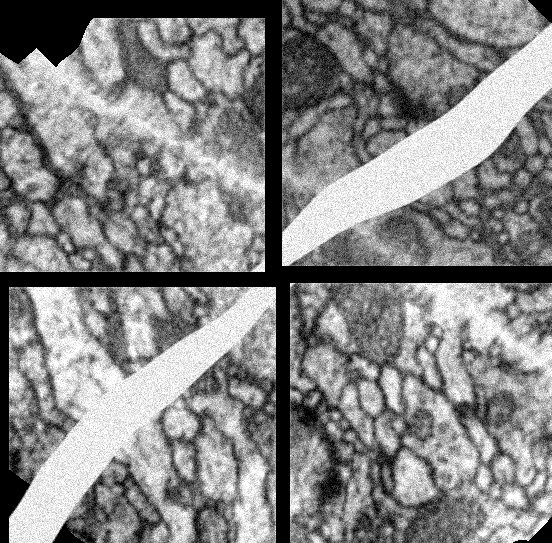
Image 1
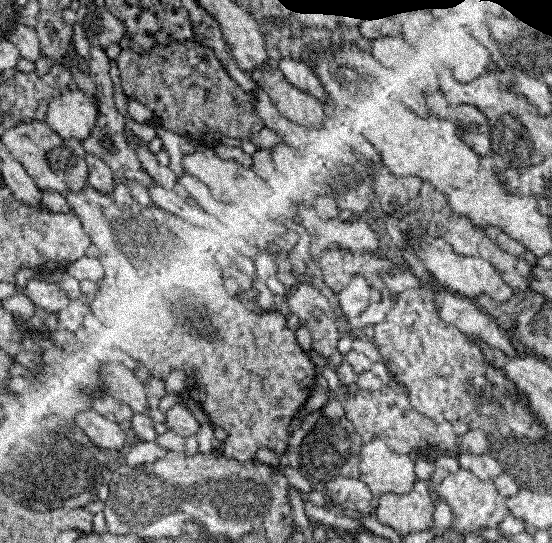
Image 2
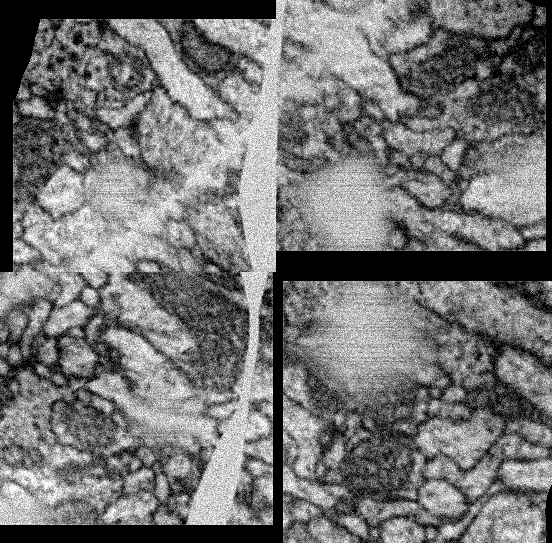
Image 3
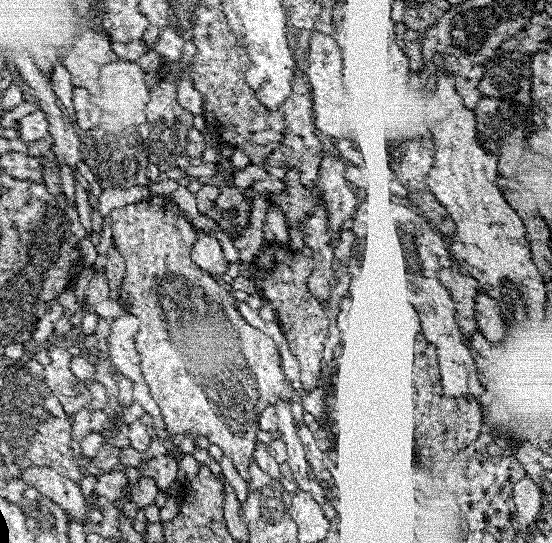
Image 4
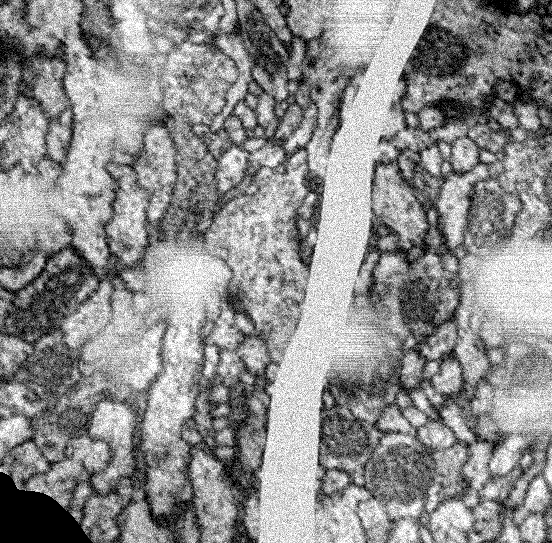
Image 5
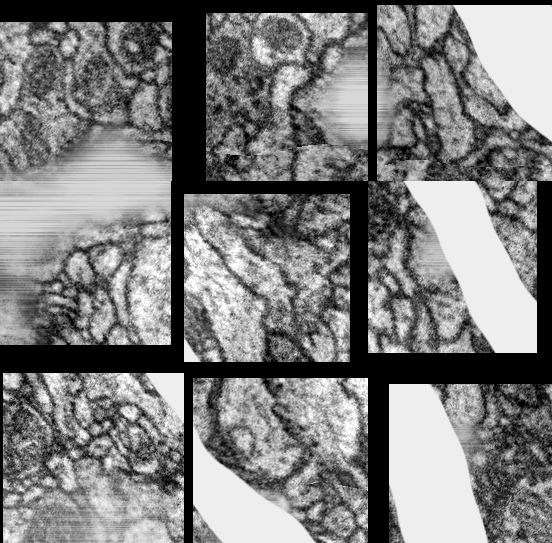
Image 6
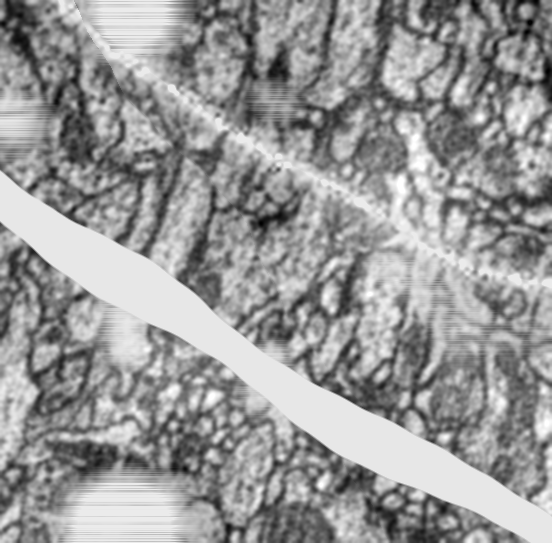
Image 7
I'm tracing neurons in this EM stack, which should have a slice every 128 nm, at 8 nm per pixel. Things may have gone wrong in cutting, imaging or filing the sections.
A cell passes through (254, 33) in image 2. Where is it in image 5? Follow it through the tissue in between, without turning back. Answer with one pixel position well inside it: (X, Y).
(155, 171)

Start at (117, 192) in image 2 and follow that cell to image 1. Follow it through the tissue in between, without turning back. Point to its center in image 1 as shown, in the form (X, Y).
(388, 442)

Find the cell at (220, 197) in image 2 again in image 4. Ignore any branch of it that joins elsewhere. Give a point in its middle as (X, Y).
(280, 276)

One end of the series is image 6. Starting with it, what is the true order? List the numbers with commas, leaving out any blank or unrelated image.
6, 7, 5, 3, 1, 4, 2

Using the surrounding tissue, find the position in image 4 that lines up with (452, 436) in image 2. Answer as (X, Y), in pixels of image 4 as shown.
(176, 47)

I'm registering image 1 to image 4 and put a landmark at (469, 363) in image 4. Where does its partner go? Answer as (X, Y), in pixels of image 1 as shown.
(231, 464)

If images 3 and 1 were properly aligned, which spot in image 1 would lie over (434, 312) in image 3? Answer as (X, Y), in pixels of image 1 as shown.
(103, 151)

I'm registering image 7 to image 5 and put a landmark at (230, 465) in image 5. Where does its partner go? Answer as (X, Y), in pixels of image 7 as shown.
(343, 90)

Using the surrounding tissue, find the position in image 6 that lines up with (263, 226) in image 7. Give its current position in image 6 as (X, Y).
(518, 219)

